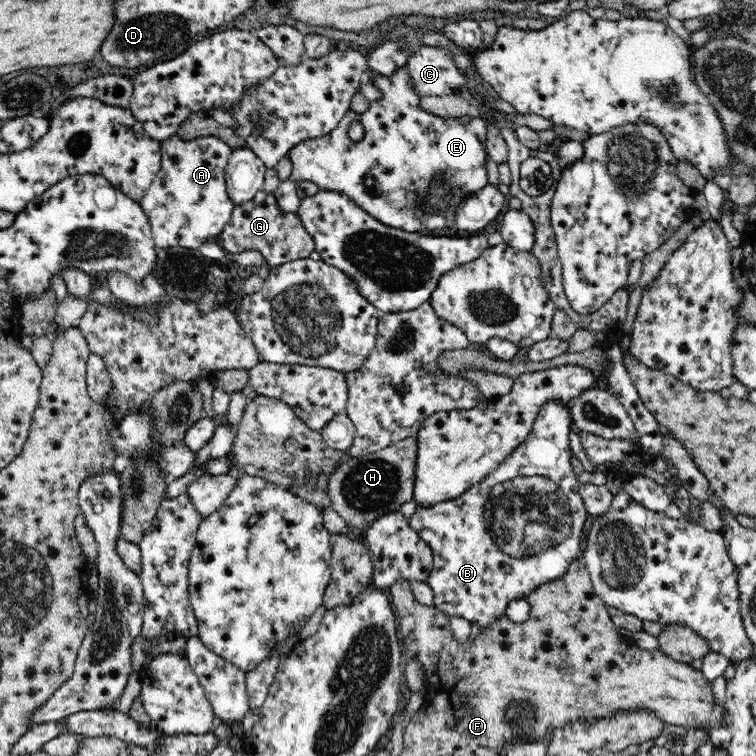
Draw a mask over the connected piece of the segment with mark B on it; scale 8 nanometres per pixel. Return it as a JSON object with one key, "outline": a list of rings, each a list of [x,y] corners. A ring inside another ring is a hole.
{"outline":[[[547,403],[540,410],[527,439],[518,445],[487,478],[484,478],[479,484],[474,484],[462,496],[458,496],[454,500],[438,502],[438,504],[434,504],[434,506],[428,508],[418,508],[408,519],[412,530],[415,530],[418,536],[424,542],[427,542],[433,554],[433,565],[431,566],[430,574],[428,574],[428,580],[426,582],[432,587],[432,591],[434,591],[434,606],[444,609],[450,616],[460,615],[470,623],[477,622],[484,629],[486,626],[490,626],[496,618],[500,618],[499,616],[505,612],[508,604],[512,600],[519,598],[525,599],[533,588],[536,588],[540,583],[550,582],[551,579],[561,577],[574,559],[580,559],[590,516],[588,509],[586,509],[586,504],[582,500],[578,476],[574,472],[574,469],[572,469],[572,464],[570,463],[572,462],[572,451],[568,445],[568,436],[574,430],[569,408],[566,408],[565,404],[562,403]]]}

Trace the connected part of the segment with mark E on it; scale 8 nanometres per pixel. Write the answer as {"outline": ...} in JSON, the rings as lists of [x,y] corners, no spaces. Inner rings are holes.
{"outline":[[[405,66],[390,76],[384,76],[370,67],[365,72],[370,82],[380,90],[381,97],[370,101],[366,112],[358,114],[350,109],[334,130],[318,138],[299,142],[288,151],[293,167],[291,176],[273,192],[278,210],[282,214],[297,214],[300,200],[295,196],[296,184],[300,180],[310,180],[320,189],[346,194],[362,210],[386,226],[423,234],[457,233],[456,216],[464,198],[489,185],[487,164],[490,158],[486,140],[491,121],[485,114],[480,117],[444,118],[424,110],[420,105],[420,97],[409,87]],[[354,122],[361,124],[364,130],[363,137],[357,141],[348,135]]]}

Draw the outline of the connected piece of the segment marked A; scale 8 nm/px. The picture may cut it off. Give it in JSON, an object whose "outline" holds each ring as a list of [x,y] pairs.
{"outline":[[[174,135],[161,142],[162,167],[140,200],[141,207],[148,215],[151,233],[158,248],[200,248],[206,239],[218,237],[234,212],[233,202],[228,196],[225,178],[226,166],[233,150],[215,136],[194,138],[186,141]]]}

